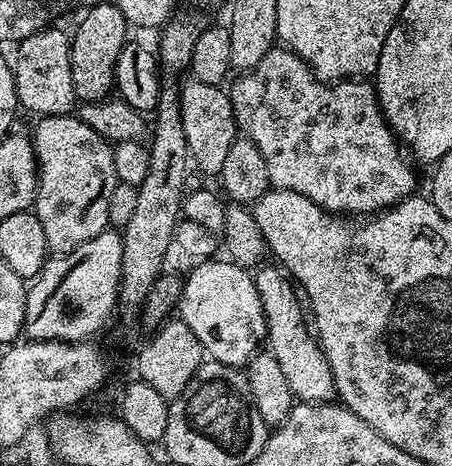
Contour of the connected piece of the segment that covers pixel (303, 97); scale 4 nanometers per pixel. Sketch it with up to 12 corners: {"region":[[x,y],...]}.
{"region":[[279,45],[229,87],[272,188],[340,217],[416,194],[370,82]]}

